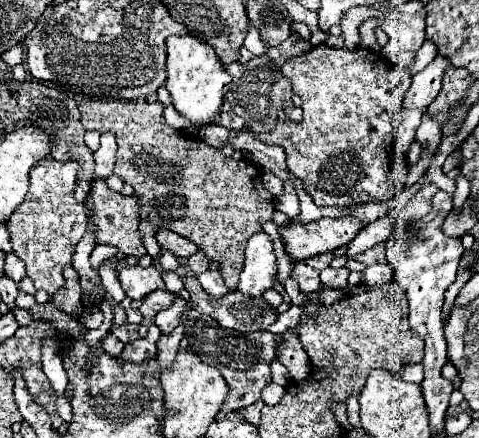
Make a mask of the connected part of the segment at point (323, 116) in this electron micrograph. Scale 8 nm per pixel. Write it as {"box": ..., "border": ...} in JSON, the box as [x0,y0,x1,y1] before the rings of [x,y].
{"box":[258,44,410,206],"border":[[[326,44],[314,46],[302,56],[286,60],[282,74],[292,82],[292,92],[300,96],[304,118],[300,124],[278,124],[268,136],[258,136],[264,144],[278,144],[286,150],[286,164],[294,176],[304,182],[306,192],[312,194],[316,206],[348,206],[352,202],[384,200],[396,194],[396,186],[406,182],[405,159],[394,152],[392,116],[400,110],[406,90],[410,88],[410,74],[396,68],[382,54],[358,48],[330,48]]]}

